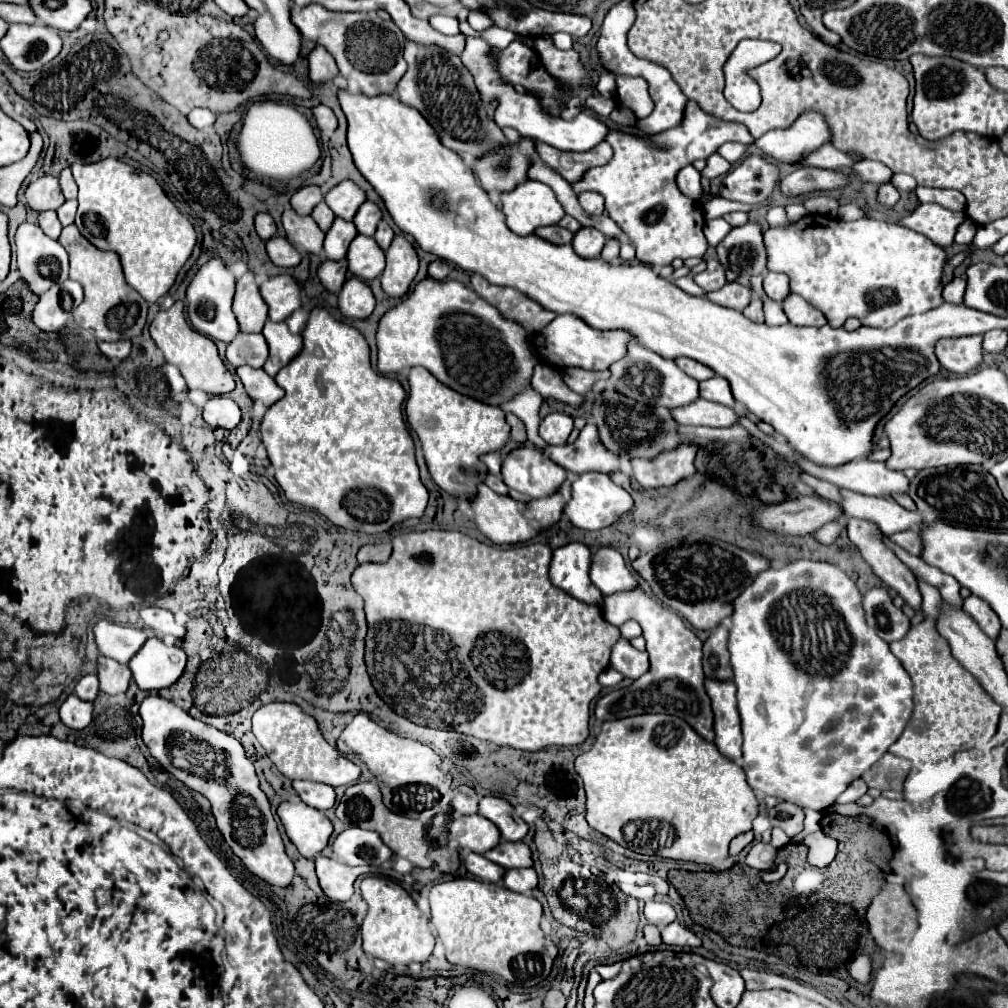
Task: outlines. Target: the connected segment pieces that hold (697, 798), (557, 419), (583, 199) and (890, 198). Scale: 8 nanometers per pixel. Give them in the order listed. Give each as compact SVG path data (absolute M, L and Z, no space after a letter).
M647 713L605 721L591 751L575 759L575 771L585 783L587 823L615 843L643 855L709 865L725 859L729 841L749 831L751 821L757 817L759 803L745 781L743 769L721 755L715 743L699 737L687 721L673 715Z
M551 413L539 425L539 435L547 445L563 445L573 431L573 417L565 413Z
M585 191L579 195L579 203L581 207L591 213L591 215L601 215L603 209L605 209L605 199L599 195L599 193L593 193L593 191Z
M885 183L880 186L877 195L879 203L887 207L893 207L899 200L900 192L891 183Z

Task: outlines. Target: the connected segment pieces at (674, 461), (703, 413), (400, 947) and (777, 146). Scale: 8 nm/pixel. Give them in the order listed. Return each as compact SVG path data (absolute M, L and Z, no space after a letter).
M679 445L677 449L667 449L653 459L639 459L631 461L633 465L633 479L641 487L661 487L661 485L675 485L683 477L691 477L695 473L695 455L697 445Z
M697 399L679 409L671 409L673 419L679 425L705 425L705 427L731 427L737 421L737 411L725 405Z
M365 877L361 881L363 899L369 905L369 911L361 925L363 951L371 957L379 957L391 965L409 965L423 963L435 947L435 937L427 927L427 915L419 911L411 895L389 877Z
M805 111L793 121L789 129L769 131L755 141L763 155L775 159L777 163L783 161L801 161L821 145L831 141L831 129L825 117L817 111Z

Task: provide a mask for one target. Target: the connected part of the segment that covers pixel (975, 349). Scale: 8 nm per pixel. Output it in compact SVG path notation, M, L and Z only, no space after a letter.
M983 335L941 339L935 347L935 355L943 369L965 375L965 373L977 369L983 361L981 341L983 341Z

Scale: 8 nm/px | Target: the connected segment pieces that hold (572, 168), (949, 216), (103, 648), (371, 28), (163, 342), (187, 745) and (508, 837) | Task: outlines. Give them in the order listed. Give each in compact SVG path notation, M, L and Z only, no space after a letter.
M535 139L535 157L545 161L567 181L577 183L577 181L581 181L585 171L605 165L609 161L609 157L613 157L613 149L606 141L603 141L591 151L573 153L573 151L555 149L555 147Z
M919 205L911 215L901 219L901 225L929 237L935 245L947 247L953 243L957 227L965 221L965 211L949 211L939 205Z
M101 619L93 627L95 643L101 655L111 657L119 663L129 663L131 657L143 647L147 641L147 633L139 627L119 625L109 619Z
M293 5L291 21L299 29L305 40L315 41L327 47L337 59L339 73L349 81L349 89L361 91L365 95L393 93L397 81L403 77L407 63L403 59L405 35L393 21L383 21L375 11L369 13L337 13L327 11L321 5L307 5L305 9Z
M175 301L173 307L169 307L165 311L159 311L155 315L151 327L149 327L153 341L163 351L165 361L175 365L181 371L181 375L185 377L189 389L201 389L209 395L231 393L235 389L235 379L233 379L231 371L225 367L225 363L221 361L215 343L209 337L205 337L205 335L197 333L195 329L191 329L185 321L183 311L185 311L183 301Z
M155 695L141 703L139 713L143 719L141 739L149 753L163 765L165 771L173 773L189 789L205 795L211 801L217 827L233 853L253 875L265 879L271 885L287 887L293 881L295 867L285 853L277 823L271 815L269 799L259 787L255 767L245 757L241 743L231 735L191 717L175 703Z
M485 795L479 801L479 815L487 817L489 821L493 821L497 825L503 841L521 841L529 831L527 823L515 815L513 805L509 801L505 801L503 797Z

